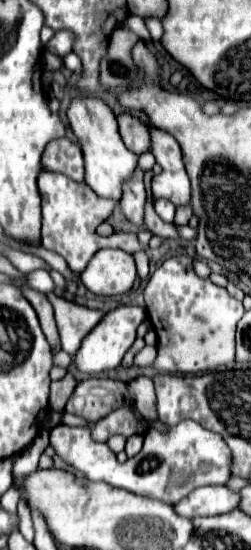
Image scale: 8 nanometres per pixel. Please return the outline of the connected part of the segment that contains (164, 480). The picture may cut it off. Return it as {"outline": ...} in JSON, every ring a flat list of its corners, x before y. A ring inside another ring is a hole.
{"outline":[[184,419,174,427,168,427,166,433,150,427,146,431,142,451,126,463,118,463,116,453,112,453,106,443,94,441,90,437,90,427,56,425,50,429,50,445,64,463,80,471,90,481,104,481,130,493,172,505,182,501,182,497,188,497,188,493,198,487,226,485,232,479,232,453,228,445,218,433,204,429,192,419]]}

